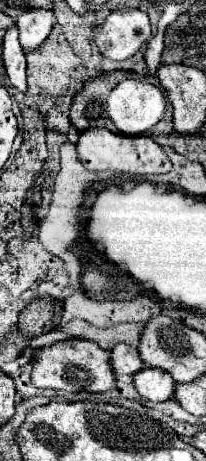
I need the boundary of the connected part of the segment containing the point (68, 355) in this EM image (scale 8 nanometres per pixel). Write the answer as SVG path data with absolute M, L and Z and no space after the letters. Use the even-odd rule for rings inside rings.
M64 339L54 345L46 345L42 349L34 349L32 353L32 383L36 387L50 387L50 389L64 389L70 393L90 391L90 393L104 393L114 387L116 377L108 363L108 351L100 349L92 341L84 339Z

